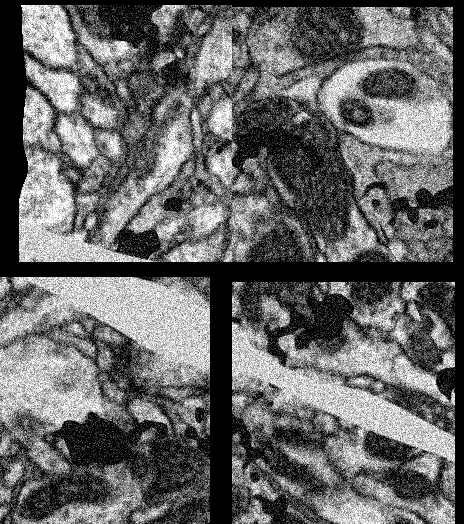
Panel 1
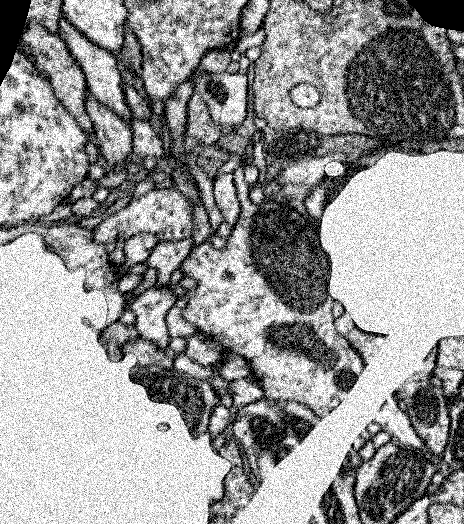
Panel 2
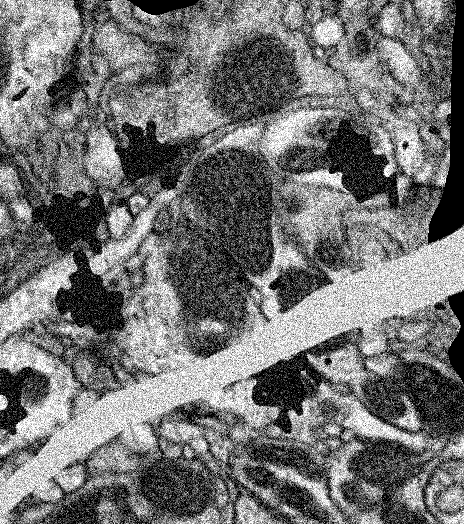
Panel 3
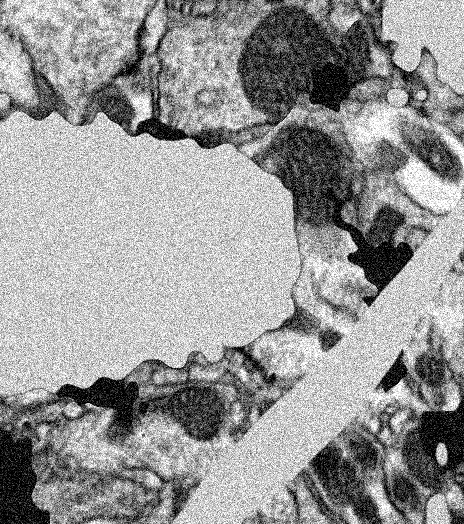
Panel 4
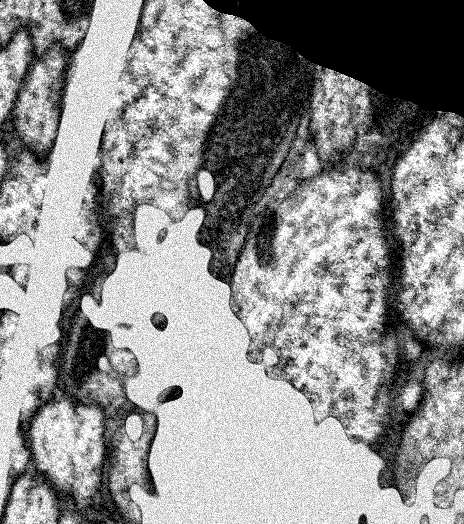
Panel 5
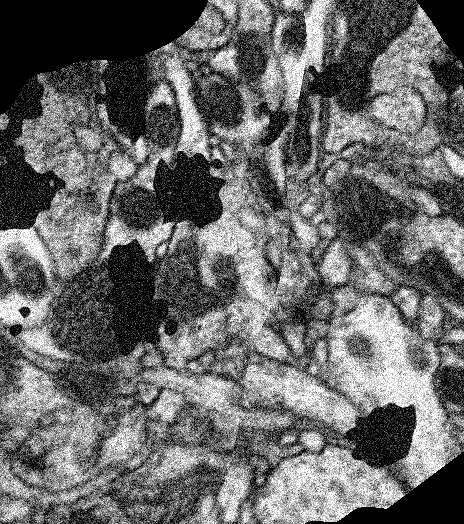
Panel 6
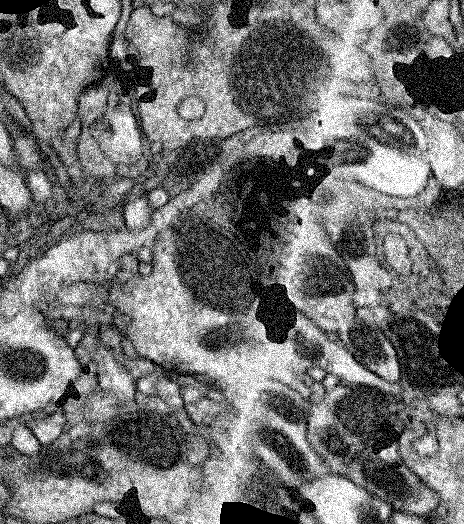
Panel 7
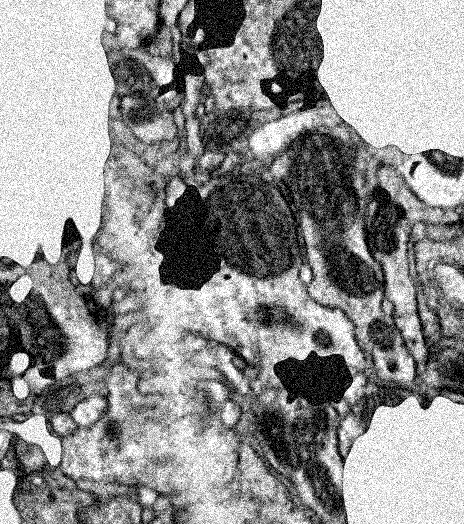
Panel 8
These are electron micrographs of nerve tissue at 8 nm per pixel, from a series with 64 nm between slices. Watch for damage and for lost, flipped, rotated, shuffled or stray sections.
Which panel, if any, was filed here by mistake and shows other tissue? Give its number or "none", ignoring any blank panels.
5

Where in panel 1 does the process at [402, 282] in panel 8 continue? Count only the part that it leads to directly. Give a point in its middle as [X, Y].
[358, 161]

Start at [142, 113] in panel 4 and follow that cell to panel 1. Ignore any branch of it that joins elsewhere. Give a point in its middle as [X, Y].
[223, 122]

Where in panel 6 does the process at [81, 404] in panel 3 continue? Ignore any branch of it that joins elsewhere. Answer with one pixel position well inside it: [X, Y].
[344, 300]

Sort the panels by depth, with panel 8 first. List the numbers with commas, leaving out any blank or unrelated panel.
8, 4, 2, 7, 3, 6, 1

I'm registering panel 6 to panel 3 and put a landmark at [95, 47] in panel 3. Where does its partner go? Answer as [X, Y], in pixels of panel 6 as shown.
[32, 516]

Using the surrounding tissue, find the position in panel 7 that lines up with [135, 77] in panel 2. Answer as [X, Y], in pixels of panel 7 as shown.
[26, 136]

